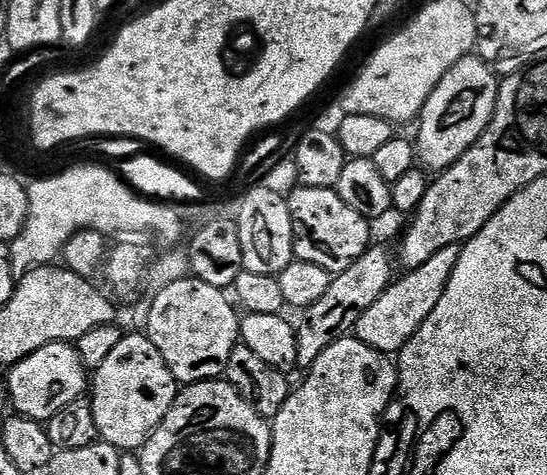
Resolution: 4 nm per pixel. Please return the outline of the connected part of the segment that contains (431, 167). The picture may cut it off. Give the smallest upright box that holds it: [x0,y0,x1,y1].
[415,54,498,173]

